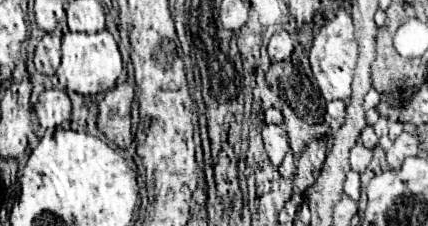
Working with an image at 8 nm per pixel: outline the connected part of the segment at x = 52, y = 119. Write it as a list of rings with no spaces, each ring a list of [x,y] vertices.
[[[45,90],[35,104],[35,112],[41,124],[41,134],[47,134],[71,118],[71,100],[63,90]]]

